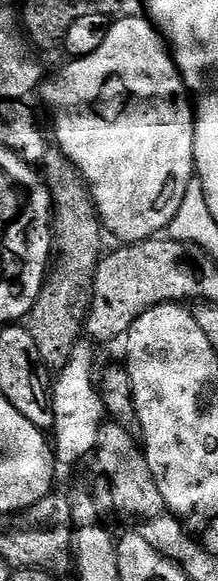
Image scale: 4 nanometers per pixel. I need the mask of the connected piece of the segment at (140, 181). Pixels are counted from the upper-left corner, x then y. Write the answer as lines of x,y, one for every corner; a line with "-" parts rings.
142,16
142,18
122,18
119,17
117,21
113,23
110,27
110,31
108,32
108,36
104,36
104,44
100,44
100,48
96,48
96,52
92,52
92,56
84,56
83,58
76,58
70,61
67,61
67,66
63,68
62,71
59,72
58,75
55,76
54,79
51,80
50,83
47,81
45,85
41,87
40,95
42,94
42,98
46,101
46,106
50,109
50,114
54,117
54,134
52,130
52,138
58,141
58,146
60,149
61,157
66,158
71,162
71,164
77,168
78,171
84,176
84,180
90,186
90,195
94,198
94,206
98,210
98,217
102,220
102,225
105,227
107,231
110,230
115,234
119,239
117,240
122,244
129,244
132,242
143,242
145,238
152,238
158,235
161,235
163,231
169,227
170,221
172,220
172,216
176,216
176,208
180,208
180,200
184,200
184,192
188,192
188,184
190,182
195,181
196,171
194,168
194,116
196,113
195,107
192,105
191,95
188,93
186,85
184,84
184,80
182,79
182,74
178,70
177,64
174,63
173,53
166,41
165,38
162,37
161,32
159,32
158,27
154,25
153,22
150,21
149,17

